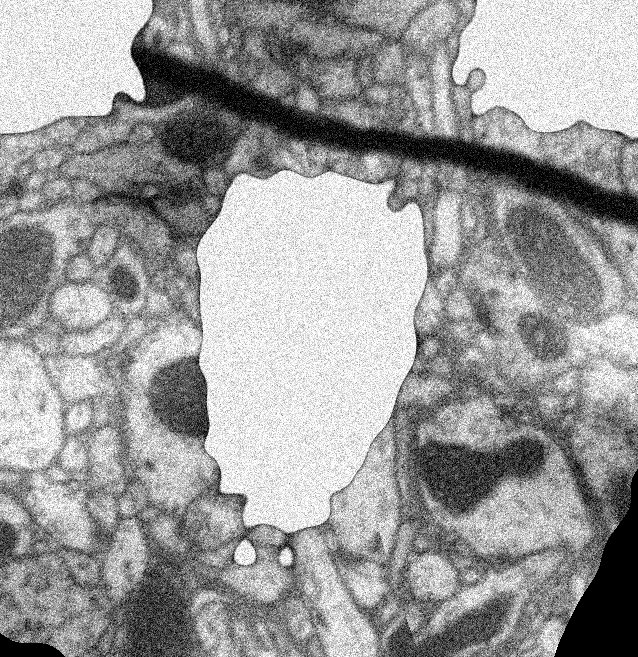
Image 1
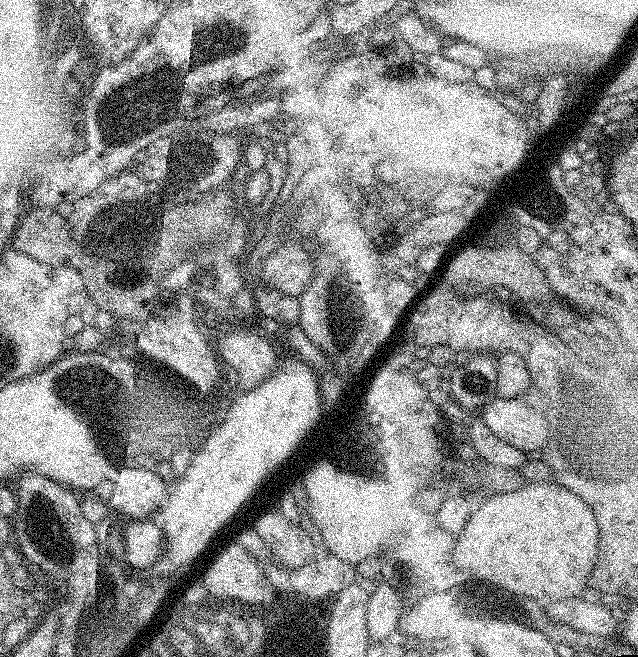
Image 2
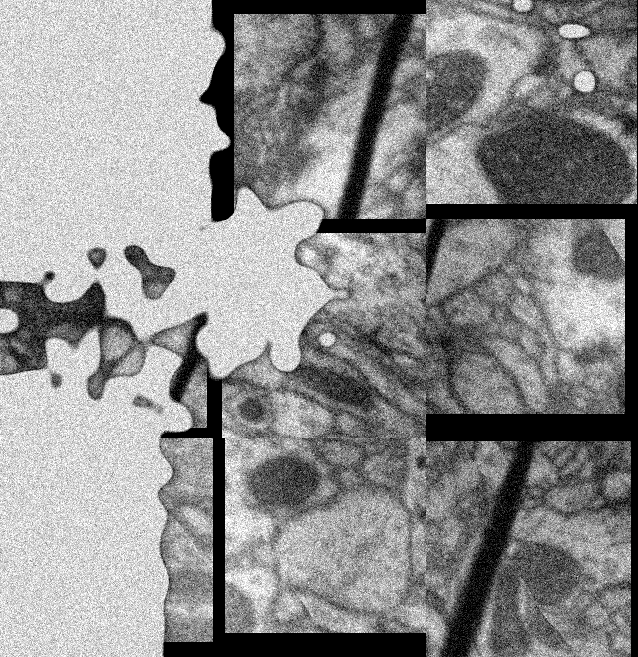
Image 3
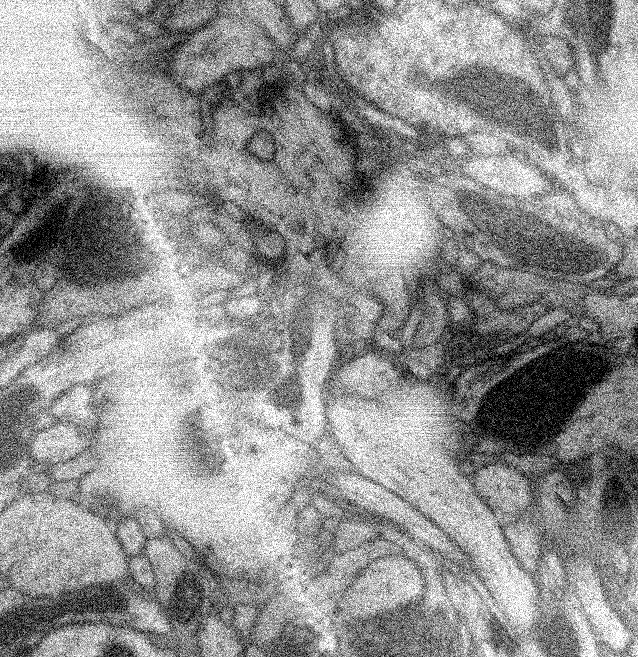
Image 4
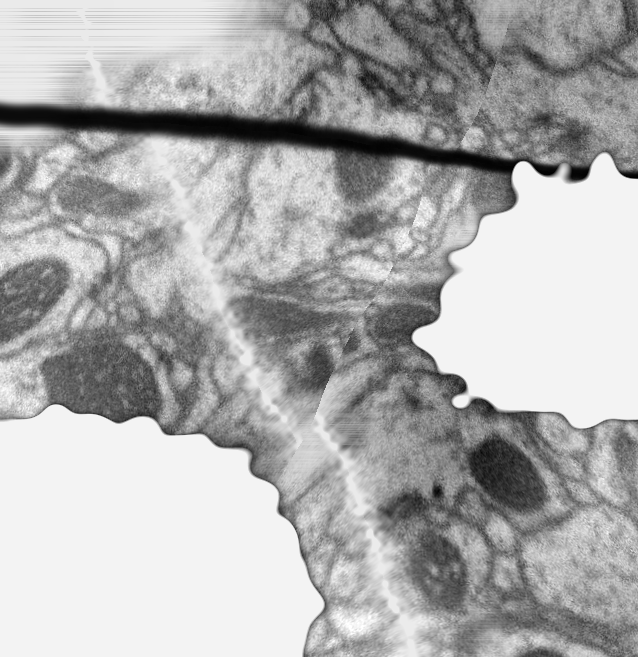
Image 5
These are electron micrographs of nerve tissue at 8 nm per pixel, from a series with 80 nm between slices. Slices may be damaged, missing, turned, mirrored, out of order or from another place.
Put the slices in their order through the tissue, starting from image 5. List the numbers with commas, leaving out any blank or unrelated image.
5, 3, 4, 2, 1

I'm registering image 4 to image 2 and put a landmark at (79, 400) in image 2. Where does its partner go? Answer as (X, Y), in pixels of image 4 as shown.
(575, 372)

